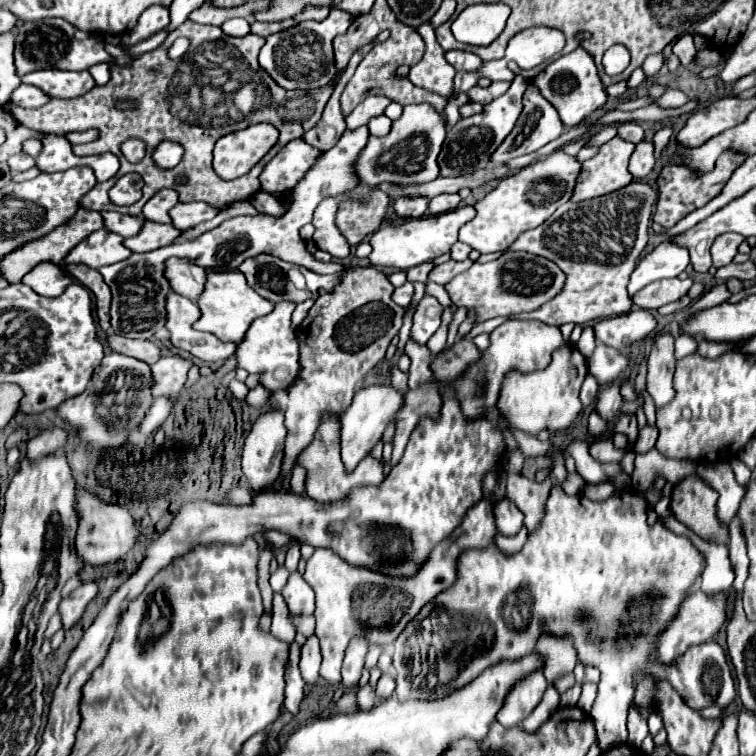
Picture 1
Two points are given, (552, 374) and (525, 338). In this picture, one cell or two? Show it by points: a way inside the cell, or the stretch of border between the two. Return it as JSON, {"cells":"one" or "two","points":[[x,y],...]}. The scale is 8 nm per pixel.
{"cells":"two","points":[[515,370],[523,371],[523,373],[541,370],[549,364],[553,351],[564,344]]}

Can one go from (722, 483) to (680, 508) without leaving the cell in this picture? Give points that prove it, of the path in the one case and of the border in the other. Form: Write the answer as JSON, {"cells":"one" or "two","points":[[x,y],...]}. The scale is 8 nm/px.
{"cells":"two","points":[[696,474],[700,478],[702,478],[704,482],[707,482],[717,492],[717,521],[720,521],[722,528],[728,528]]}

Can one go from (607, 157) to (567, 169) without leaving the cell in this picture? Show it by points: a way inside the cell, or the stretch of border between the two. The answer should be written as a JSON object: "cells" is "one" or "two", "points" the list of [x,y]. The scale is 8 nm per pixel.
{"cells":"two","points":[[571,201],[574,186],[576,185],[576,180],[578,179],[578,174],[581,170],[581,163]]}

